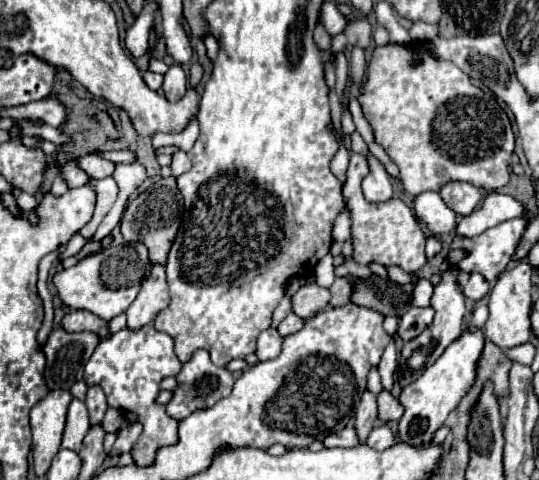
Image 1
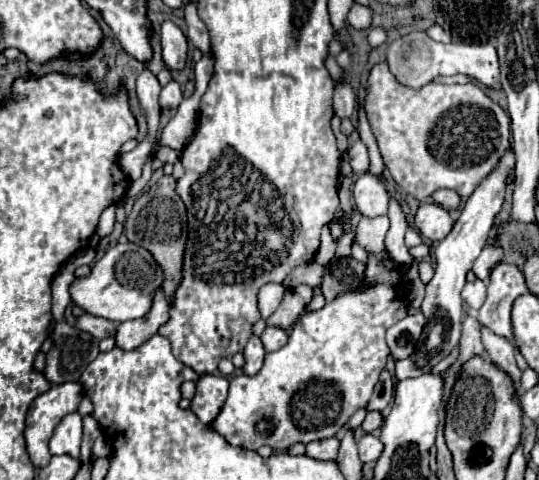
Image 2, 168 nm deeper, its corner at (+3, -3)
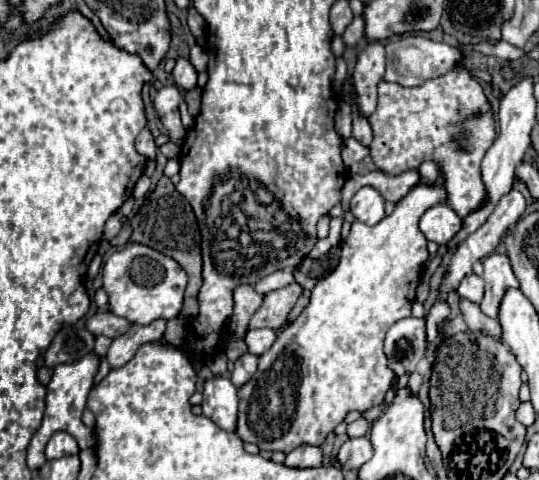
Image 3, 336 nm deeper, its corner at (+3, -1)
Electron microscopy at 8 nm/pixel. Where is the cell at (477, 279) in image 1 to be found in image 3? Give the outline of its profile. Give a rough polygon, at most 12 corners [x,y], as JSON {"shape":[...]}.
{"shape":[[474,273],[460,281],[456,293],[480,303],[484,281]]}

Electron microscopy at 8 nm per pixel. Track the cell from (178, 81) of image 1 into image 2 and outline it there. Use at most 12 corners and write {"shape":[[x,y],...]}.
{"shape":[[176,81],[162,87],[160,107],[176,109],[184,95]]}

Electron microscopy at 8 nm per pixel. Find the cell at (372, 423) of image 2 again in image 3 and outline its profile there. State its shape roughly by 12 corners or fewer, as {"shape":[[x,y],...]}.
{"shape":[[364,417],[348,423],[350,437],[364,437],[370,421]]}

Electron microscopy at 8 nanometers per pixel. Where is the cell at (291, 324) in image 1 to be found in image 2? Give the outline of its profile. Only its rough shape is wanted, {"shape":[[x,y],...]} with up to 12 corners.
{"shape":[[266,327],[260,341],[266,351],[286,345],[282,329]]}

